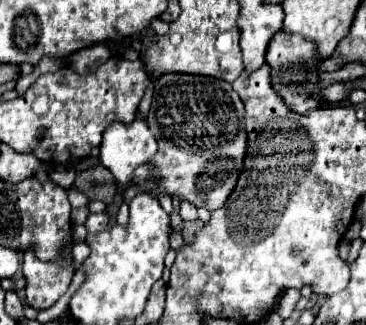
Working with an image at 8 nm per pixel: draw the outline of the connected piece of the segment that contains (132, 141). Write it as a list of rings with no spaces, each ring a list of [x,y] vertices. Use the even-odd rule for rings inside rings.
[[[134,118],[132,124],[116,122],[108,126],[100,144],[100,164],[118,180],[120,188],[130,186],[132,172],[156,154],[156,138],[150,134],[146,120]]]

